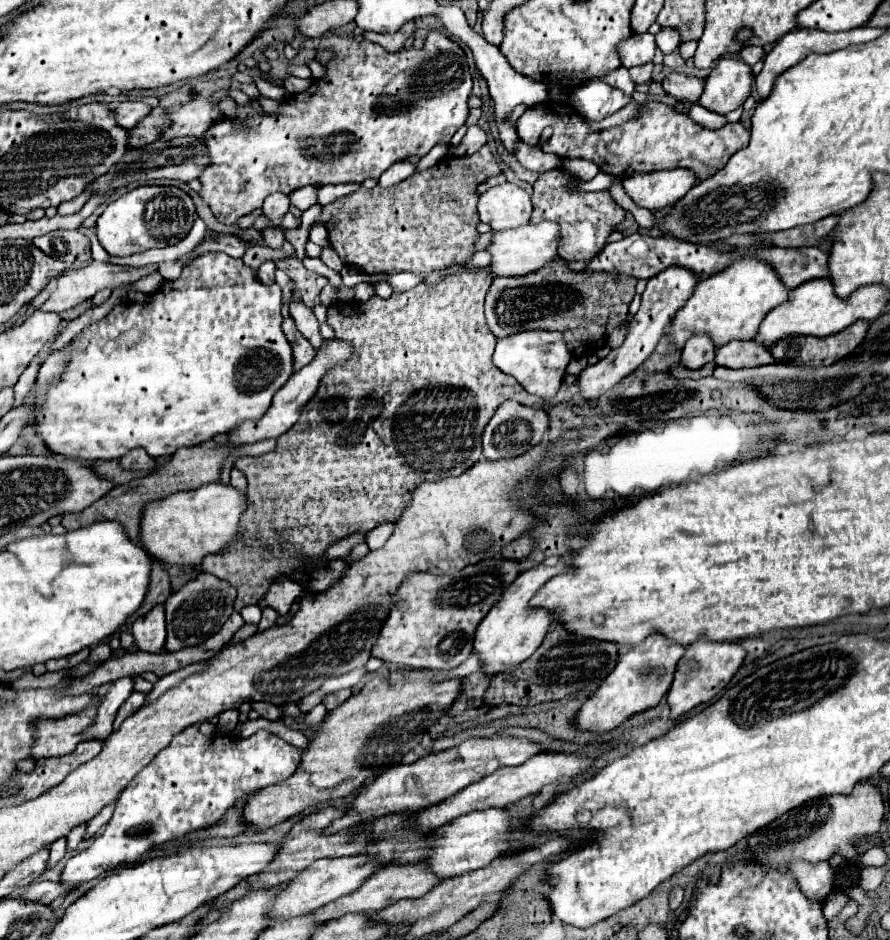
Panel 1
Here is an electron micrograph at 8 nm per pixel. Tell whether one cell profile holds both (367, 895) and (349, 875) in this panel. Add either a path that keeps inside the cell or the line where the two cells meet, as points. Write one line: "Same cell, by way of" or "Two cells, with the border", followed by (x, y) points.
Two cells, with the border (315, 913), (315, 911), (318, 911), (318, 908), (323, 908), (326, 904), (359, 890), (362, 884), (365, 884), (384, 866)

